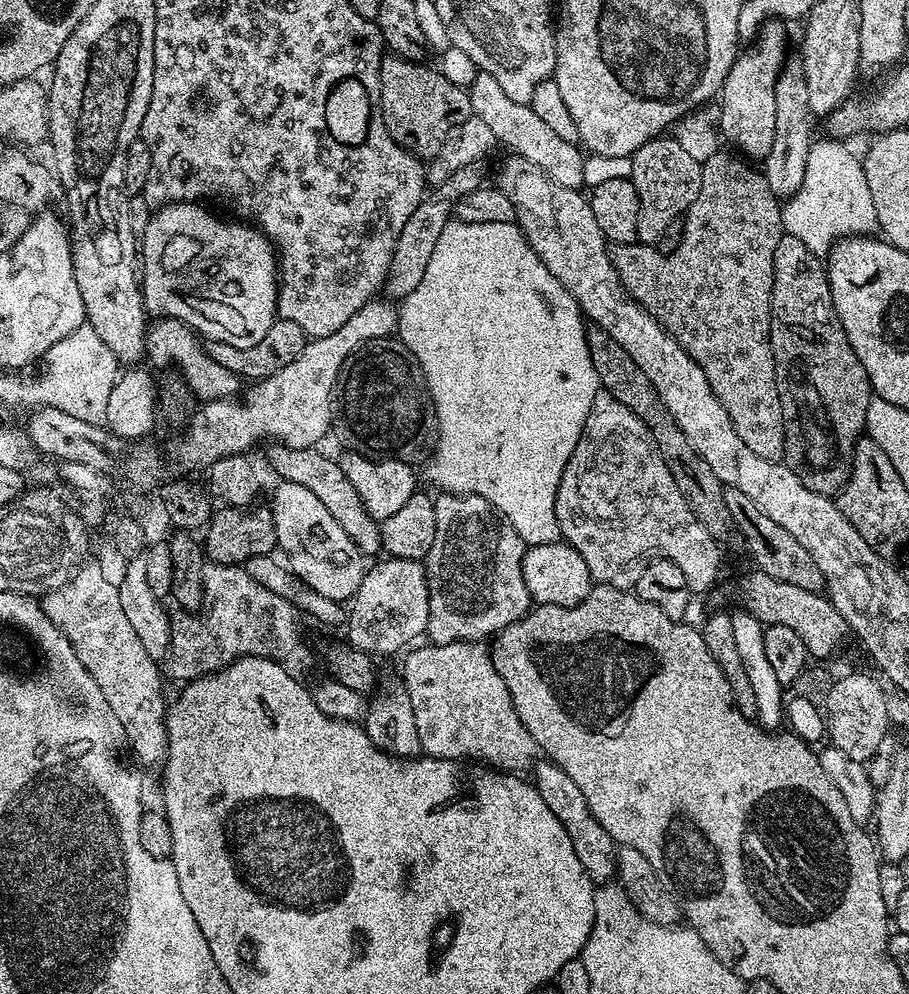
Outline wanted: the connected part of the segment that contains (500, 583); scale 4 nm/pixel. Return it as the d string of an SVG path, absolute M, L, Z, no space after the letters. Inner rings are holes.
M471 494L461 495L453 504L444 504L435 509L434 512L434 532L435 535L431 537L431 543L428 545L427 555L422 560L422 567L425 576L428 577L428 627L426 629L426 636L429 636L433 645L439 646L442 644L453 644L457 642L480 642L483 636L489 636L489 638L495 637L504 628L509 628L512 624L518 620L523 620L533 607L534 601L529 594L526 586L526 582L523 581L523 572L521 569L521 556L526 550L525 544L523 545L522 536L513 531L512 528L505 526L503 523L492 524L491 516L494 516L493 509L490 507L486 500L483 500L480 496L473 496ZM465 528L466 531L472 532L472 536L463 536L460 531Z

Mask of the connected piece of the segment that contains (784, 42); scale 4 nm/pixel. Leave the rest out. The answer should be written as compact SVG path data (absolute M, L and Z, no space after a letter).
M780 18L767 19L756 34L756 42L736 58L720 91L719 129L726 137L746 153L762 158L773 145L775 111L777 109L776 86L783 72L788 50L787 23Z

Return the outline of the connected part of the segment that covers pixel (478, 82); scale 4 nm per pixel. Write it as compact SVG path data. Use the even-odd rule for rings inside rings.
M477 73L468 90L468 104L477 117L490 127L497 141L506 144L509 151L520 155L542 169L552 180L568 189L581 189L585 183L583 168L585 155L577 144L566 142L554 134L550 126L534 113L531 105L518 103L502 90L500 84L488 73ZM582 153L582 154L581 154Z

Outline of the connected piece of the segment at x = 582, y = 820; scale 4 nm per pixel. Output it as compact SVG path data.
M542 760L534 768L532 784L538 789L540 797L550 806L551 812L562 821L574 846L575 854L578 855L578 860L582 862L584 871L592 882L598 886L609 883L611 881L609 879L615 877L618 848L613 837L593 818L585 795L577 783L553 761Z

